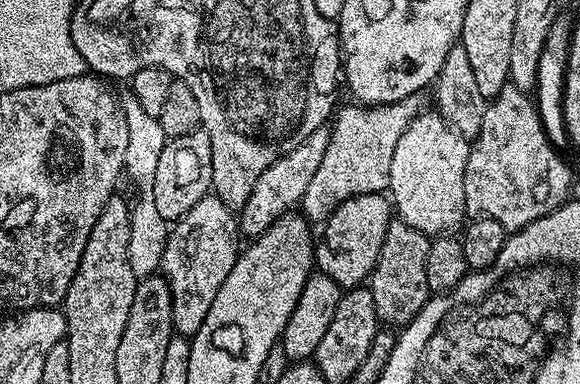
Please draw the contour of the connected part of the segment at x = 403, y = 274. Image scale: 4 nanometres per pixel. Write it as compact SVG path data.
M393 218L386 230L386 242L382 242L382 250L378 262L370 277L370 287L374 298L376 319L384 326L403 326L419 314L422 306L430 298L426 282L426 254L430 250L432 240L414 226L406 226L398 218Z

